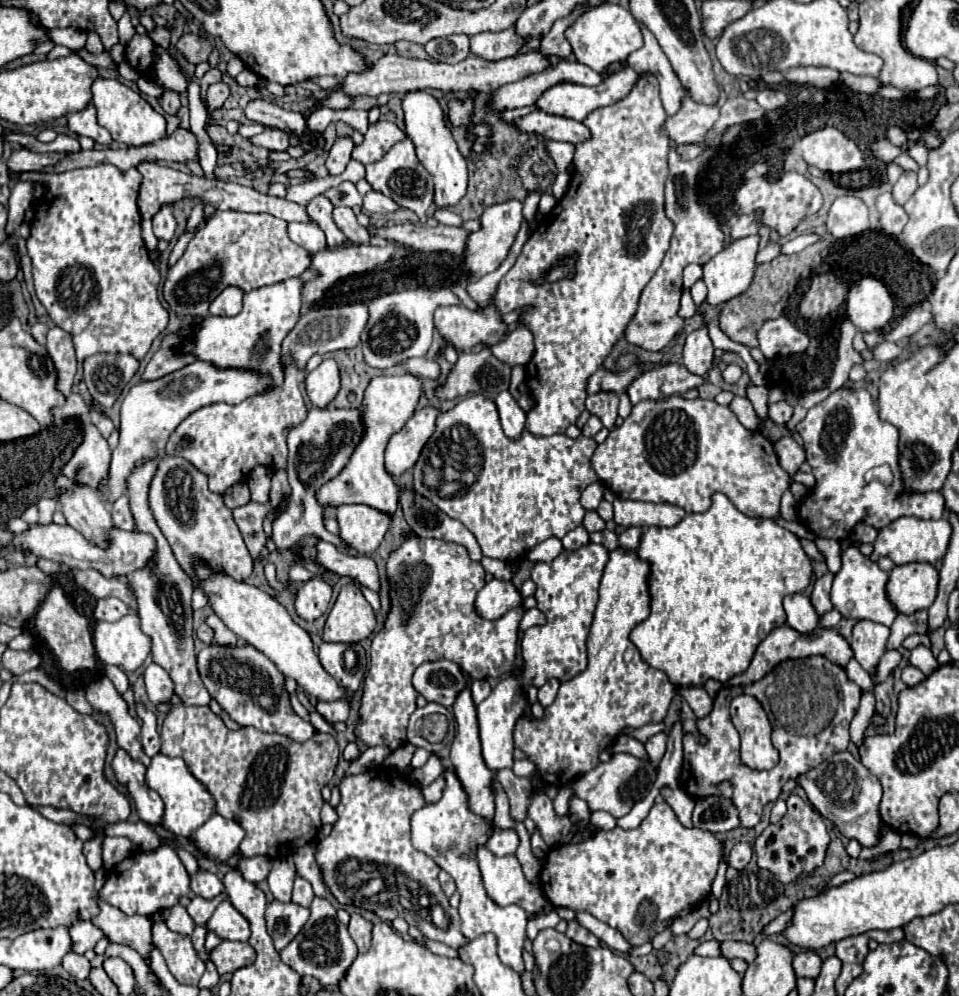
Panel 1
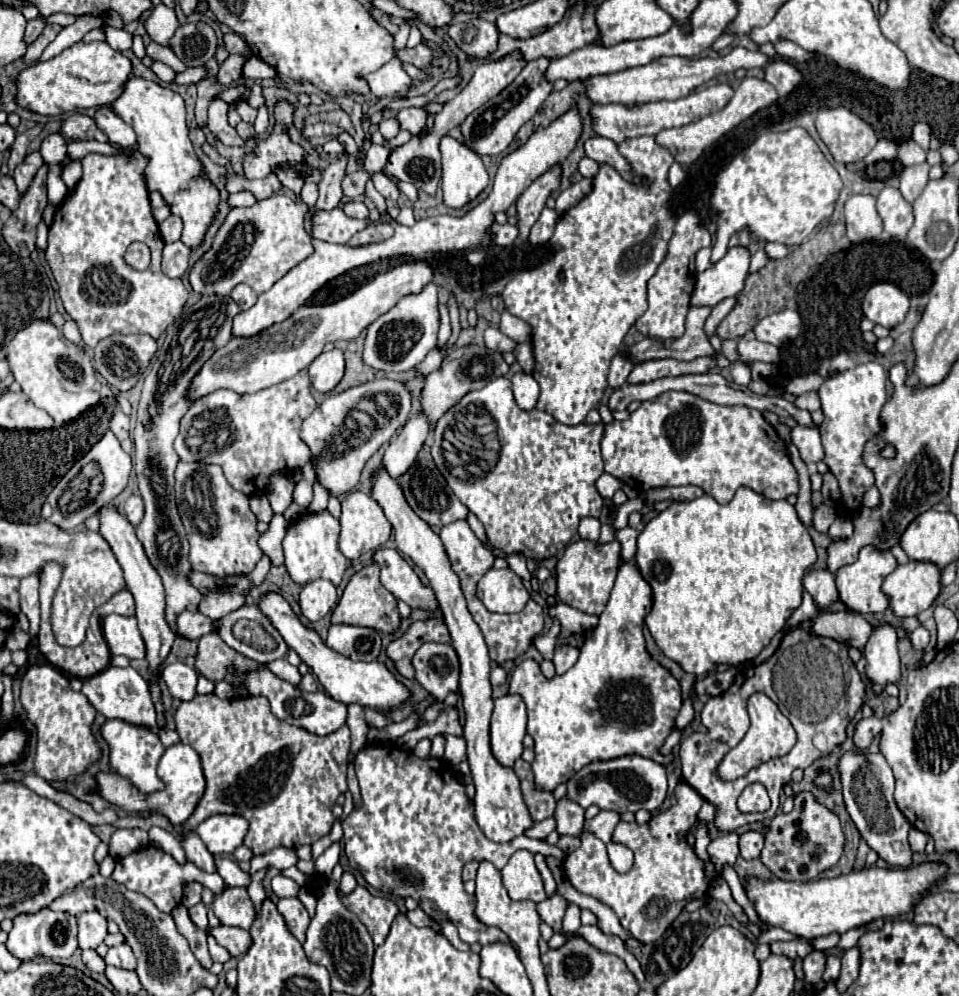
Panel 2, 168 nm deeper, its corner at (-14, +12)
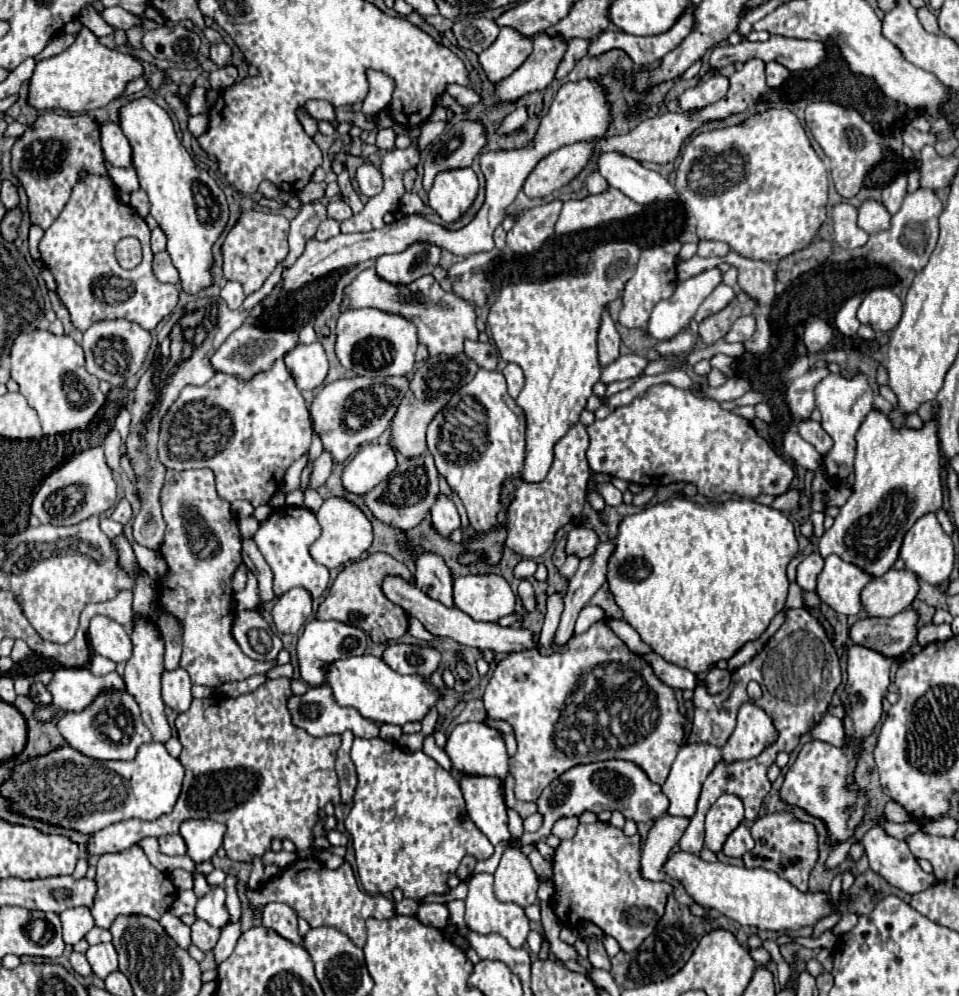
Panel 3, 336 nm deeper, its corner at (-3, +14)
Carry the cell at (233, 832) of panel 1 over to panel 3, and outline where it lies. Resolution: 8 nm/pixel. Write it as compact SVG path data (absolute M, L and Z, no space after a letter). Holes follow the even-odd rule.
M188 819L180 825L180 835L186 843L186 855L196 861L210 861L212 855L216 855L216 851L222 845L222 837L224 837L224 825L216 823L216 821L196 821L196 819Z

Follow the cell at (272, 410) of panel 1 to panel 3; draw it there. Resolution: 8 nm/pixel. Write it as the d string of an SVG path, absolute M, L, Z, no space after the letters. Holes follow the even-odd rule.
M282 359L274 361L272 369L256 373L252 379L242 381L234 375L216 373L202 387L184 387L180 397L170 405L160 423L158 459L164 467L184 471L208 467L216 479L216 491L226 501L244 499L254 507L266 505L272 495L282 487L288 467L310 449L310 413L304 397L296 387Z

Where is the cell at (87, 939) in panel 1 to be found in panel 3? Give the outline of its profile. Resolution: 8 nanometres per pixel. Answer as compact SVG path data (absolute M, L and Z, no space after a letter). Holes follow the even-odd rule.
M88 907L66 909L64 913L60 913L60 921L64 927L64 943L68 943L68 945L78 943L94 927Z

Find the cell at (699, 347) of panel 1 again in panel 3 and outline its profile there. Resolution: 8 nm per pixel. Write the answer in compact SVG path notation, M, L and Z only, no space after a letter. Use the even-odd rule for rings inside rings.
M720 283L706 299L704 299L704 303L700 305L700 309L698 309L698 313L696 313L696 321L700 323L702 319L706 319L706 317L710 317L712 313L718 313L718 311L722 311L732 299L736 297L736 293L734 293L734 289L732 287L728 287L728 285L724 285L724 283Z

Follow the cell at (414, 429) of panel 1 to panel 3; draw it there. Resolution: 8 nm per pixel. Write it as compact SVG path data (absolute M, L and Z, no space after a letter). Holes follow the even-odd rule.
M364 445L344 467L342 487L354 495L366 495L396 469L396 455L388 445Z

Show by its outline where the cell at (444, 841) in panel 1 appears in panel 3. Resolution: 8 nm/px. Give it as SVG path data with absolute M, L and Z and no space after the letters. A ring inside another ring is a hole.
M478 873L470 879L468 883L468 897L466 897L466 925L470 931L480 933L480 935L490 935L490 933L498 933L502 935L510 947L522 947L528 931L530 931L530 921L524 915L524 909L516 903L500 903L494 897L494 889L492 889L492 875L490 873Z

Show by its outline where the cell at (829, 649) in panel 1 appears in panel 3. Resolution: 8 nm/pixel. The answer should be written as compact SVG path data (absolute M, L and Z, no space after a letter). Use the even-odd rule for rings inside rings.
M906 609L894 617L864 617L852 625L850 639L884 657L900 659L910 647L918 645L918 619L914 609Z

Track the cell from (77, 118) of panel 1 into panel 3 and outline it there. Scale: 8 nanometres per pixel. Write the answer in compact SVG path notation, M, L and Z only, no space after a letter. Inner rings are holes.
M102 123L100 133L106 161L114 167L132 167L132 147L122 129L114 123Z

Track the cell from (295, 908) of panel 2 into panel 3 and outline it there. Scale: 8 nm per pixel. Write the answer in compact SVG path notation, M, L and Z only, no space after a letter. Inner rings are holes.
M280 903L266 905L262 913L262 925L296 945L302 943L302 937L298 933L298 917L296 913L292 913L292 909L288 909L288 905Z

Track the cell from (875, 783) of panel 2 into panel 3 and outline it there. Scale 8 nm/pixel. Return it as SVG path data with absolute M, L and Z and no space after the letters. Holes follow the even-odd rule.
M874 827L874 829L870 829L870 831L864 835L862 843L864 843L866 857L868 857L868 861L870 861L872 871L878 873L878 875L882 875L890 885L902 889L904 893L908 893L908 895L916 895L916 893L920 893L920 891L932 887L932 885L936 883L936 877L934 877L934 875L922 871L922 867L918 865L916 857L910 853L906 841L898 841L898 839L890 837L882 827Z

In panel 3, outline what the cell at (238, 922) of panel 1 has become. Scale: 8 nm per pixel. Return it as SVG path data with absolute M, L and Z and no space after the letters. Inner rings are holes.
M214 887L208 895L204 895L202 899L198 899L194 915L198 919L210 923L212 927L218 927L218 929L226 927L226 923L228 923L228 911L226 911L224 899L226 899L224 889L222 887Z

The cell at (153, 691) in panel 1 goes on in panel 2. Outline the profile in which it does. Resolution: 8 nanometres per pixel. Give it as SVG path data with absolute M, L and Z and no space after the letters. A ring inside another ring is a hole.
M169 663L163 667L163 673L161 673L163 681L167 683L169 687L169 693L175 697L175 699L181 699L181 701L189 701L195 697L195 685L197 685L197 673L187 667L185 663Z

